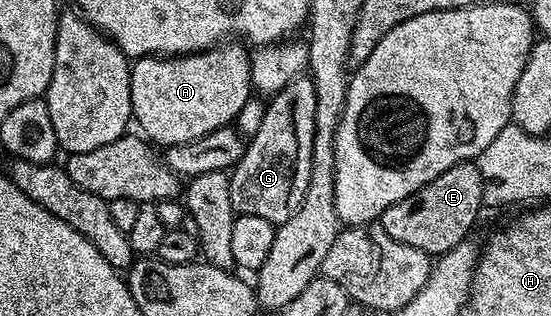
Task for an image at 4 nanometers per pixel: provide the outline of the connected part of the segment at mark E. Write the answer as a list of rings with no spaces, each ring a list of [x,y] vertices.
[[[476,163],[456,164],[451,166],[451,170],[439,174],[439,178],[427,182],[415,194],[403,198],[403,202],[383,210],[379,227],[391,234],[395,242],[403,242],[403,246],[415,246],[415,250],[423,250],[430,258],[436,258],[472,233],[469,231],[477,215],[483,212],[482,198],[483,178]]]

